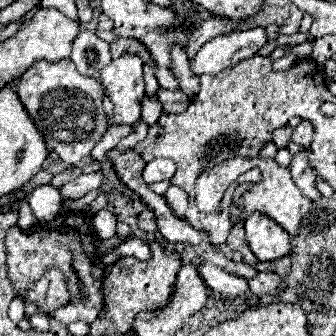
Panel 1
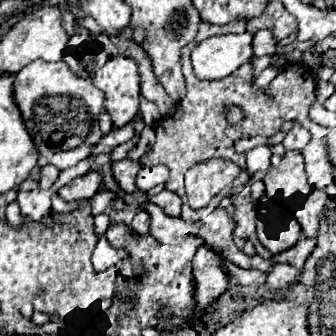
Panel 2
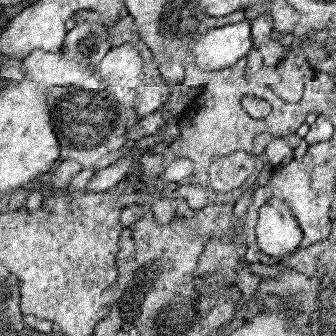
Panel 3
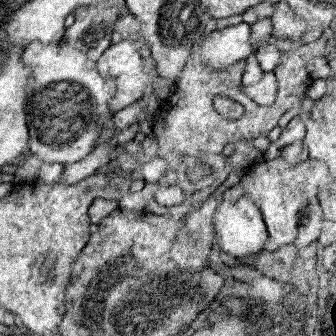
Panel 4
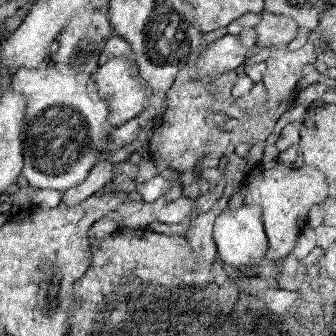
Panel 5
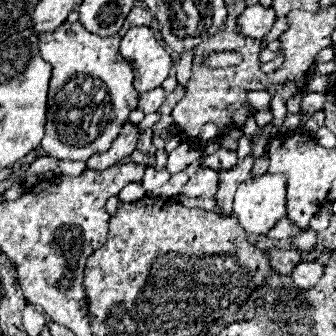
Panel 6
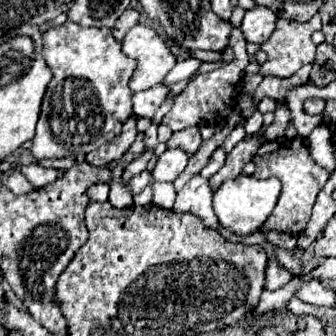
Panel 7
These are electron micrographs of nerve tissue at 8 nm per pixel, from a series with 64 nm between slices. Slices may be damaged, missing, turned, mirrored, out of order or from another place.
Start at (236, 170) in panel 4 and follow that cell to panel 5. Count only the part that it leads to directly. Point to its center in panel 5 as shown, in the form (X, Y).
(235, 170)

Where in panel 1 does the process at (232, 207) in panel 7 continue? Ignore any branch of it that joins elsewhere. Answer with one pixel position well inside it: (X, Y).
(269, 243)

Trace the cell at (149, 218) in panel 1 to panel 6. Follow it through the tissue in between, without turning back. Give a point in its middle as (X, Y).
(175, 185)

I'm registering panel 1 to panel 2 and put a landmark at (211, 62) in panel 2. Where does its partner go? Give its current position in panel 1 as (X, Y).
(221, 55)

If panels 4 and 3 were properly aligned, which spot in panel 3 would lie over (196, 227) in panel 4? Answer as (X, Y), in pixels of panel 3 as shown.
(230, 227)

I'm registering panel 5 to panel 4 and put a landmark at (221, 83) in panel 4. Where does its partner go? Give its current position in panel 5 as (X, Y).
(211, 97)

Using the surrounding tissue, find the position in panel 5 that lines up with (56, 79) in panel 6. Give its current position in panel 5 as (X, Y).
(34, 109)

